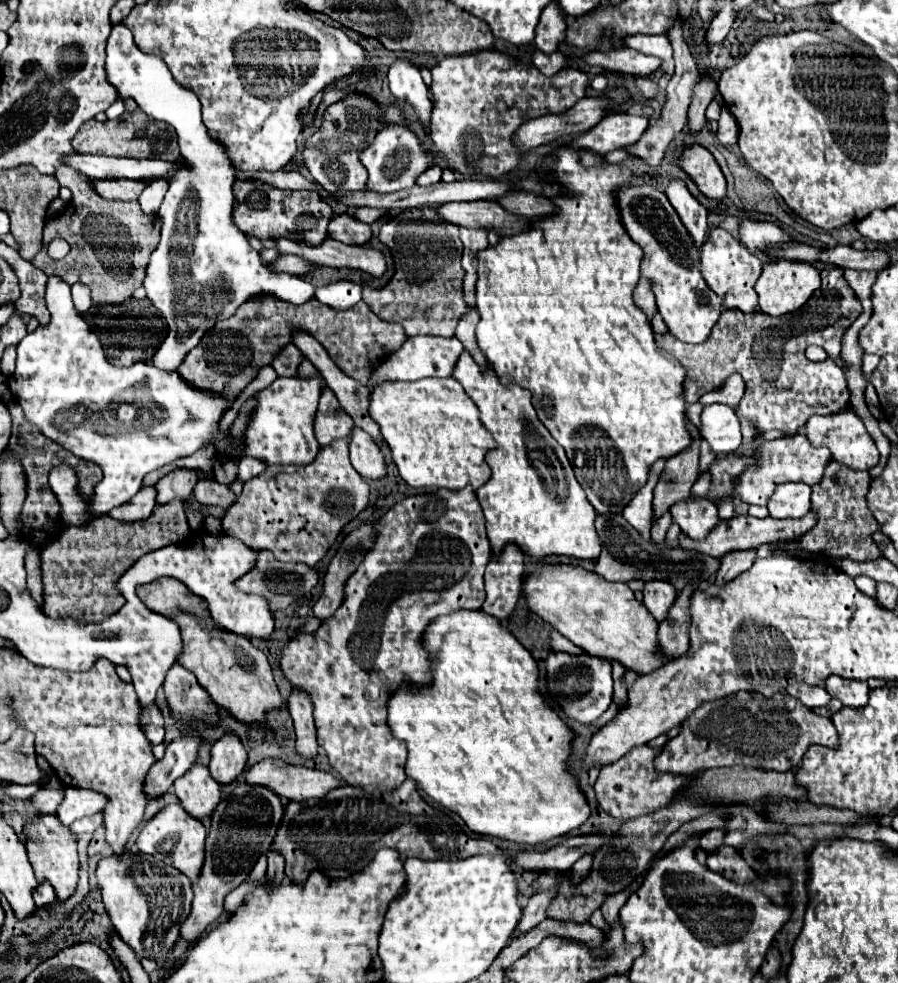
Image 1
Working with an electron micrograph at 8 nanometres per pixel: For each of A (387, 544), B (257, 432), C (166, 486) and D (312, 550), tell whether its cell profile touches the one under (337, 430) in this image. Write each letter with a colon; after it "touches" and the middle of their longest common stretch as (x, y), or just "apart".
A: apart
B: touches (313, 428)
C: apart
D: touches (335, 439)

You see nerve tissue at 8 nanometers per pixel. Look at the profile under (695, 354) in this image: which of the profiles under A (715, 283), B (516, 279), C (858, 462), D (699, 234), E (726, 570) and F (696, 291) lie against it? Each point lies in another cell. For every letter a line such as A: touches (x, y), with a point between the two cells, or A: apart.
A: touches (748, 312)
B: touches (678, 361)
C: touches (822, 414)
D: apart
E: apart
F: touches (691, 343)

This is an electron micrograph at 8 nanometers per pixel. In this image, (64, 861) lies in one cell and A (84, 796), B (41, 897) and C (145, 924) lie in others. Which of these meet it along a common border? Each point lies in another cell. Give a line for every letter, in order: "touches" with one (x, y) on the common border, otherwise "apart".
A: touches (60, 821)
B: touches (51, 886)
C: apart

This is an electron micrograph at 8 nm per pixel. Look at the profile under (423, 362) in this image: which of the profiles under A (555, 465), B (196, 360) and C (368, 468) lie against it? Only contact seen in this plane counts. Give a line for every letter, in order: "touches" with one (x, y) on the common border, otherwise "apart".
A: touches (456, 362)
B: touches (383, 358)
C: apart

